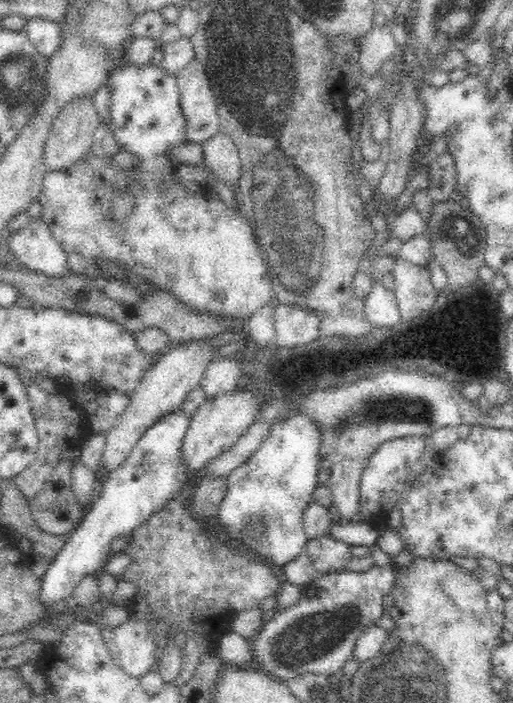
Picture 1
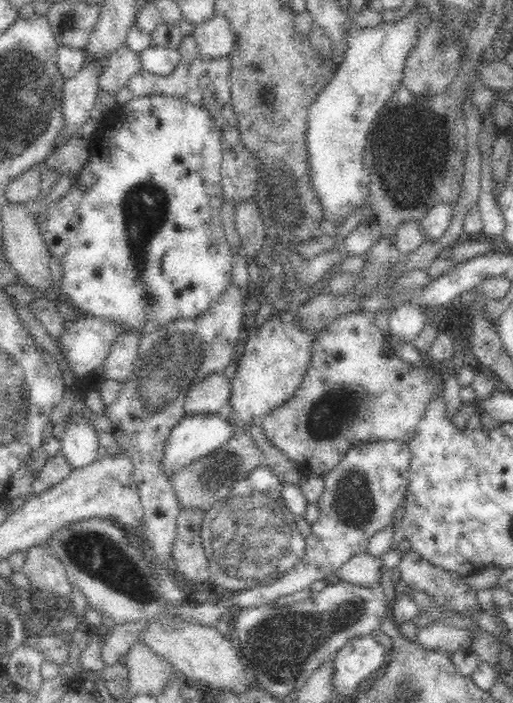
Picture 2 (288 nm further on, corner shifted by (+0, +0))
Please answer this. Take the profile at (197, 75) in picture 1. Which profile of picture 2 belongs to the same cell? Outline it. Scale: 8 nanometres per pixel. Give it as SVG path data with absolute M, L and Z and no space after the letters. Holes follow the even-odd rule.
M214 14L212 18L196 26L194 40L202 52L202 58L210 62L220 56L228 56L234 50L236 36L230 30L230 20L226 16Z

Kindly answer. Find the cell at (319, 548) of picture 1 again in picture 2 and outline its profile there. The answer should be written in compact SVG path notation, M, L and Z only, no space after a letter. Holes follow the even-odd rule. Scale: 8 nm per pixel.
M356 554L348 564L344 564L336 576L342 582L356 584L356 586L382 586L382 558L374 558L370 554Z

